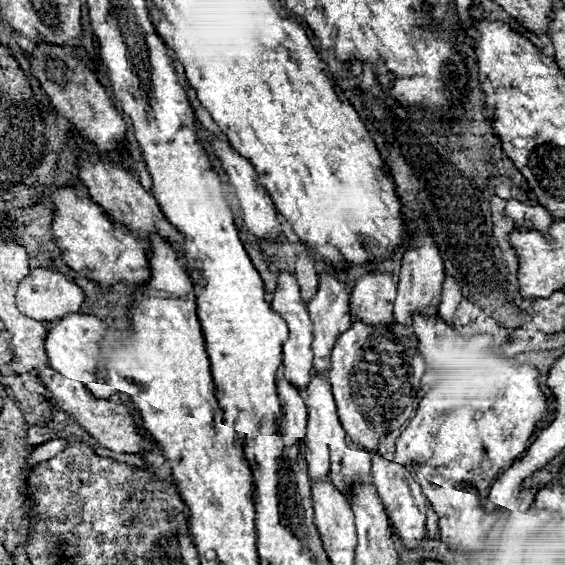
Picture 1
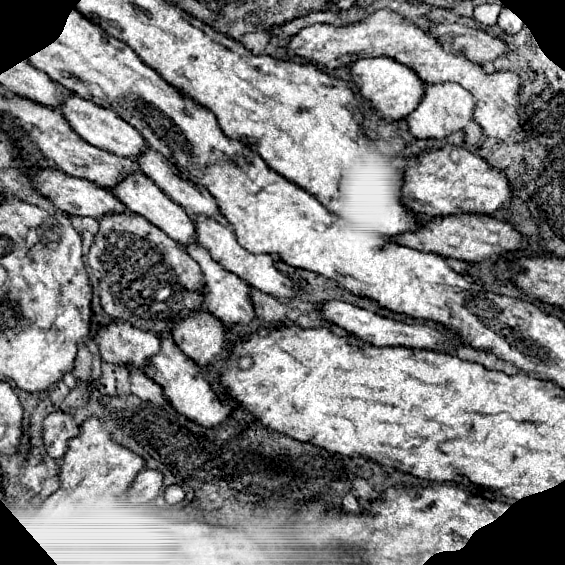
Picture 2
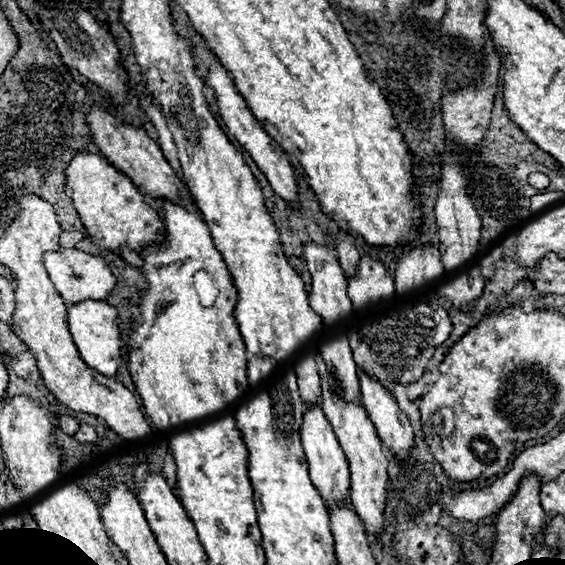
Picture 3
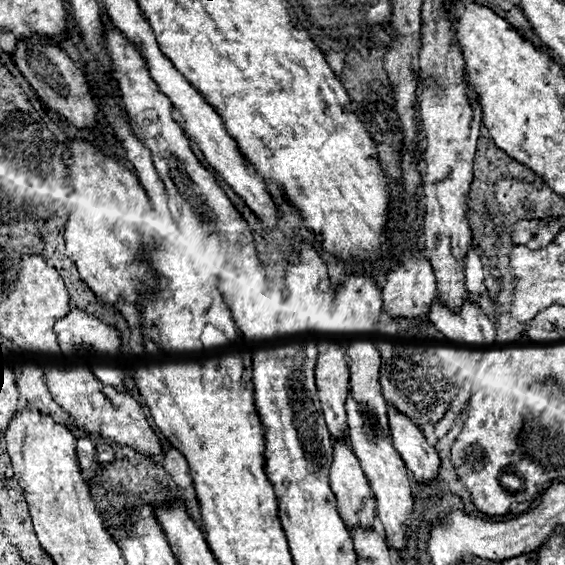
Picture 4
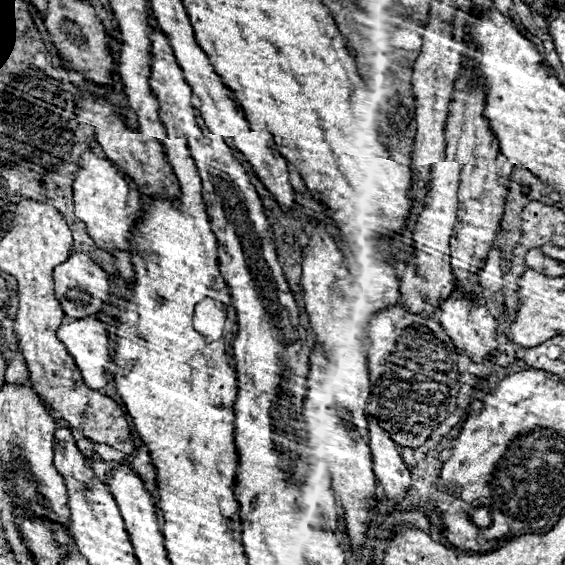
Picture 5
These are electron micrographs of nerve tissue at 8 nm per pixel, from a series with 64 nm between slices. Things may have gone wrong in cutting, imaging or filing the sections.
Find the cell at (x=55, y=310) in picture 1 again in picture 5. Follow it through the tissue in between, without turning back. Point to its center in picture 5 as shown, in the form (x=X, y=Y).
(x=82, y=286)

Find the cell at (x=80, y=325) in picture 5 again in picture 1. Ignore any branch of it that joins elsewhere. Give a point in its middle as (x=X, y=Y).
(x=73, y=345)

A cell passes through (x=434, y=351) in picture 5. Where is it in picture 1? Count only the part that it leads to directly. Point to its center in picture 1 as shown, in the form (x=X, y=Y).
(x=375, y=373)

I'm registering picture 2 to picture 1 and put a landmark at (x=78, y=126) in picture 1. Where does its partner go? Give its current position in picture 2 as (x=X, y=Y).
(x=527, y=255)

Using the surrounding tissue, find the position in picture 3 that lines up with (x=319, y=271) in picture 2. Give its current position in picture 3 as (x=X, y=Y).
(x=284, y=256)

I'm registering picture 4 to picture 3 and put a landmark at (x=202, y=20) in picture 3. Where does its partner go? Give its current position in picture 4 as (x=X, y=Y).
(x=187, y=66)

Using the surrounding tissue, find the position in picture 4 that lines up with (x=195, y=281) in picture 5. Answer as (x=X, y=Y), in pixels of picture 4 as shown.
(x=194, y=308)

